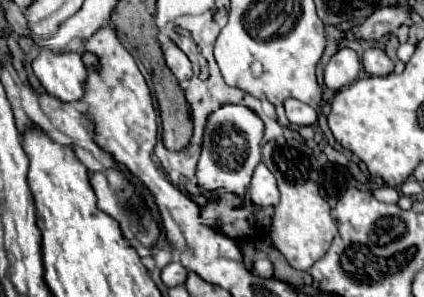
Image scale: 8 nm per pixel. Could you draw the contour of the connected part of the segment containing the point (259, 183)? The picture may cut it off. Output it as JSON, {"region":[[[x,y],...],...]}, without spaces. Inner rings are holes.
{"region":[[[260,162],[254,170],[252,176],[252,184],[250,184],[250,200],[258,206],[258,208],[266,208],[266,206],[276,206],[280,202],[280,194],[278,194],[278,186],[276,180],[272,176],[272,172],[266,168],[264,162]]]}

